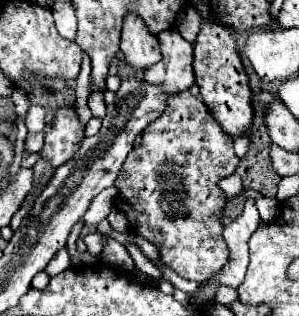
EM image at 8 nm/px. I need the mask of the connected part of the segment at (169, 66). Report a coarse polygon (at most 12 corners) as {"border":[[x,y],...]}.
{"border":[[158,34],[162,60],[144,82],[178,94],[194,84],[192,44]]}

